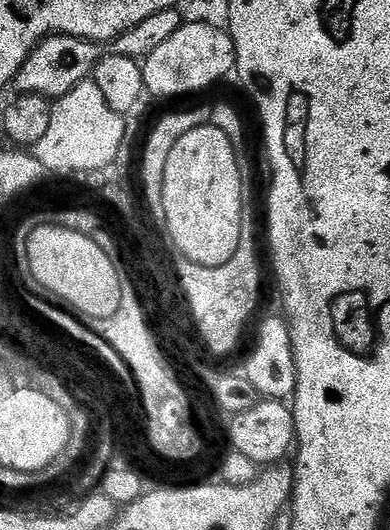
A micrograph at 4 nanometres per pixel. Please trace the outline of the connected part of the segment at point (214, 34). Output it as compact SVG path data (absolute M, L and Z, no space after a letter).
M194 22L192 24L181 24L178 31L174 31L174 35L170 35L170 39L166 39L166 43L162 43L162 47L158 47L158 51L154 51L148 57L143 58L142 68L144 73L144 87L145 90L150 94L153 93L156 97L180 97L183 93L196 93L199 89L208 89L215 81L220 81L229 72L230 74L235 70L236 67L236 48L232 42L232 36L229 35L225 30L219 29L218 27L212 27L203 25L202 23Z

